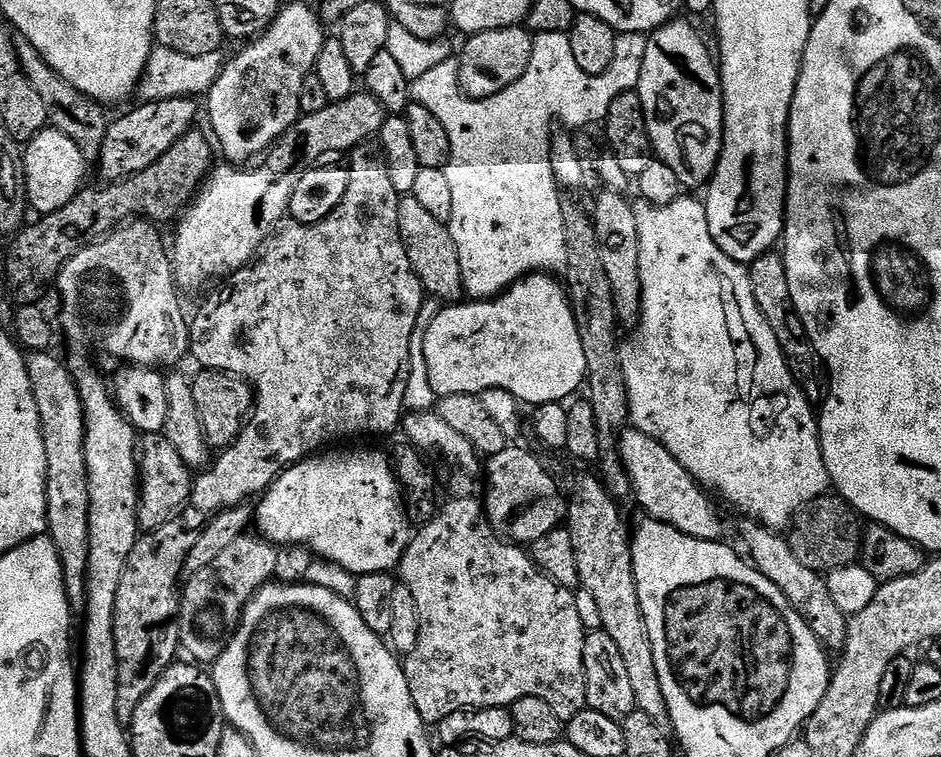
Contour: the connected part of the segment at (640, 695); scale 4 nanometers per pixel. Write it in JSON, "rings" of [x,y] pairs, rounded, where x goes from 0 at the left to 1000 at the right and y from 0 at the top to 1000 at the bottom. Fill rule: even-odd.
{"rings":[[[632,627],[625,629],[612,645],[612,651],[607,651],[601,666],[601,696],[606,705],[606,716],[610,716],[610,738],[614,742],[614,764],[616,777],[631,790],[632,799],[639,807],[639,831],[648,843],[661,864],[661,876],[665,878],[670,906],[674,910],[677,937],[683,939],[694,951],[699,960],[707,964],[713,963],[714,950],[710,947],[708,922],[704,917],[704,906],[699,901],[699,880],[695,880],[695,859],[691,853],[691,838],[687,832],[687,816],[682,811],[682,801],[678,790],[678,774],[674,764],[672,746],[672,721],[670,717],[670,697],[663,694],[659,683],[660,667],[650,659],[641,638]]]}

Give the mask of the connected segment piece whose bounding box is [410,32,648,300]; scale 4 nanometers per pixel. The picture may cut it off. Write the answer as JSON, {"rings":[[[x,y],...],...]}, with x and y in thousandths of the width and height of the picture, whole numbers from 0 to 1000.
{"rings":[[[571,42],[565,55],[563,87],[559,87],[559,98],[555,98],[555,103],[550,103],[550,108],[546,108],[538,119],[533,119],[515,132],[502,132],[489,118],[489,86],[480,77],[470,82],[469,86],[463,86],[461,91],[437,107],[437,131],[441,136],[453,140],[453,145],[457,145],[457,151],[461,151],[461,156],[465,156],[465,161],[470,161],[470,166],[474,166],[474,177],[478,182],[478,203],[472,229],[474,235],[478,235],[478,258],[482,260],[482,283],[475,297],[480,305],[482,325],[487,325],[487,346],[491,351],[493,383],[502,396],[522,396],[524,391],[531,390],[532,386],[544,379],[549,370],[556,370],[559,365],[598,361],[599,342],[601,341],[601,304],[597,299],[597,272],[595,271],[597,250],[589,235],[589,225],[584,214],[584,196],[589,178],[587,159],[595,159],[598,168],[608,172],[628,168],[627,164],[631,161],[633,164],[639,162],[645,153],[648,137],[652,135],[654,129],[657,129],[658,124],[679,118],[682,77],[687,77],[688,59],[689,48],[683,42],[664,42],[656,46],[655,59],[652,61],[652,82],[648,82],[648,87],[638,100],[629,100],[615,91],[614,82],[611,81],[610,71],[606,67],[606,50],[603,42],[594,42],[593,45]]]}

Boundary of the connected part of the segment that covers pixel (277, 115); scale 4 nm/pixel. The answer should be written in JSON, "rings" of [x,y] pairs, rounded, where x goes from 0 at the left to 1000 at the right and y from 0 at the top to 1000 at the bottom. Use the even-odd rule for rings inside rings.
{"rings":[[[303,4],[279,48],[271,49],[239,83],[232,108],[219,123],[221,153],[230,173],[227,185],[233,199],[238,199],[239,213],[264,214],[267,206],[284,202],[294,182],[319,157],[317,119],[335,91],[346,52],[340,38],[341,22],[337,21],[323,5]]]}

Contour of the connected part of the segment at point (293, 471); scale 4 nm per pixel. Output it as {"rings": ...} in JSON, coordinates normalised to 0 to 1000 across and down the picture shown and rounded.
{"rings":[[[349,594],[349,596],[345,596],[343,600],[333,600],[333,601],[320,608],[318,613],[312,613],[312,614],[310,614],[310,617],[305,618],[305,621],[302,622],[302,625],[300,627],[298,627],[296,631],[293,633],[292,637],[290,637],[287,641],[284,650],[282,650],[279,655],[275,657],[274,664],[271,667],[271,671],[270,671],[271,701],[273,704],[275,704],[275,707],[277,709],[279,709],[279,712],[285,713],[288,719],[292,719],[294,721],[326,720],[326,724],[328,725],[328,728],[330,731],[335,732],[337,736],[339,736],[339,738],[341,738],[350,745],[358,745],[358,748],[360,750],[366,750],[366,752],[368,752],[369,756],[375,757],[378,761],[388,761],[389,758],[397,758],[399,756],[417,756],[418,752],[420,752],[422,749],[422,746],[424,746],[426,737],[429,736],[430,727],[434,725],[434,716],[436,712],[436,697],[435,697],[435,703],[434,703],[434,696],[436,696],[436,688],[434,684],[434,678],[429,668],[428,659],[427,659],[425,638],[421,634],[421,625],[417,622],[417,616],[416,616],[413,604],[411,601],[409,601],[409,598],[407,602],[407,600],[404,597],[353,597],[353,596],[357,596],[357,594]]]}

